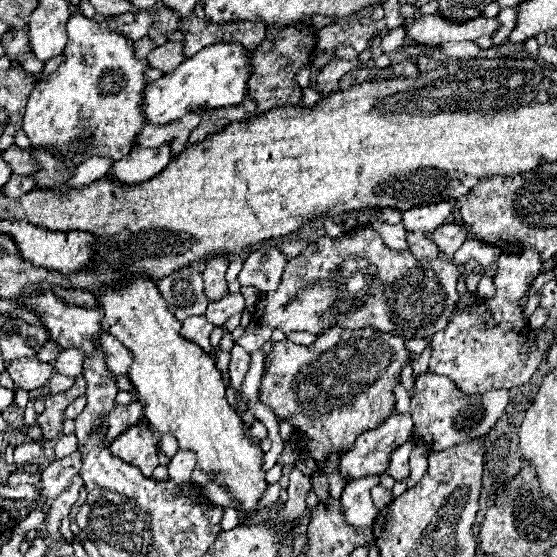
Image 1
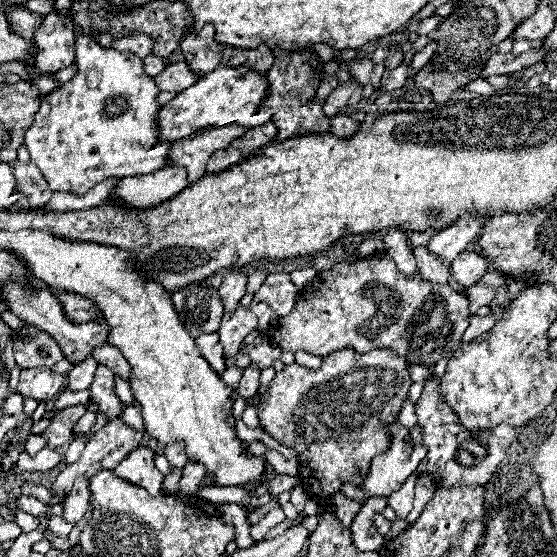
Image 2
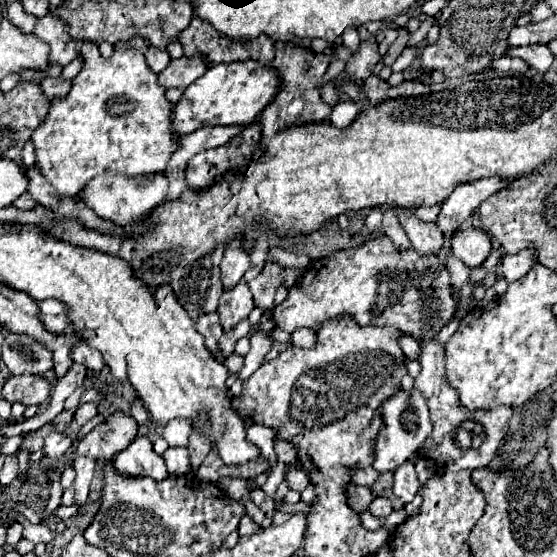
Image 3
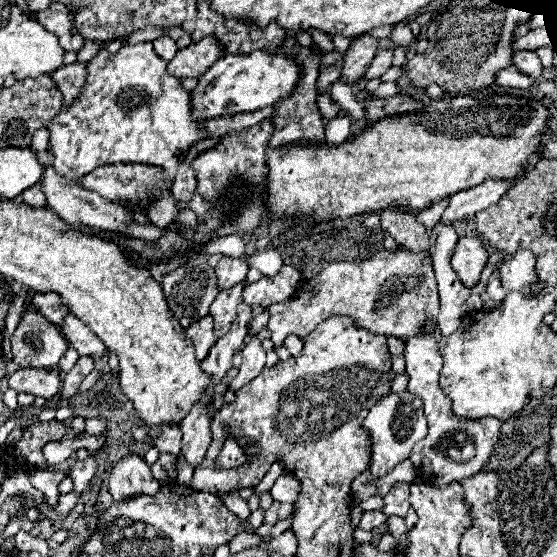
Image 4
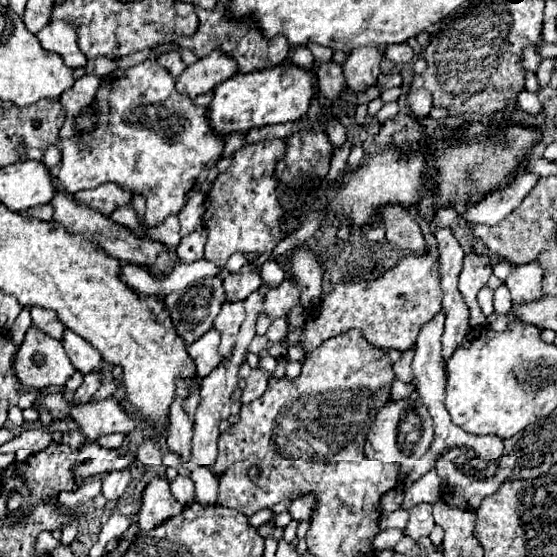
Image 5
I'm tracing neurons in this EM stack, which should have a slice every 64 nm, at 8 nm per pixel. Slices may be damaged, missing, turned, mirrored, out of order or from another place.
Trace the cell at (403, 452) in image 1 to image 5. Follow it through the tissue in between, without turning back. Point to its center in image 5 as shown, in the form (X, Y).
(420, 523)

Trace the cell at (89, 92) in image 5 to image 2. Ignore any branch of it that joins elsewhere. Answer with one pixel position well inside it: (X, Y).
(47, 84)

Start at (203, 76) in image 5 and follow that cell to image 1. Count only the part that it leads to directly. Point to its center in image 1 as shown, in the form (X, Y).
(167, 58)

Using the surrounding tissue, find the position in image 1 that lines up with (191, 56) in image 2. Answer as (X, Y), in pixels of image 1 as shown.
(186, 32)

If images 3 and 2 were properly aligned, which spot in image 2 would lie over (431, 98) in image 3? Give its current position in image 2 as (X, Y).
(436, 119)

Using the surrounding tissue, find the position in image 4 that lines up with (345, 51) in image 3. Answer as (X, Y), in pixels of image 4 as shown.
(338, 60)

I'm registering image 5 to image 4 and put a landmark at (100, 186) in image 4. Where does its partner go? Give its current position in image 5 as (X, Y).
(104, 204)

